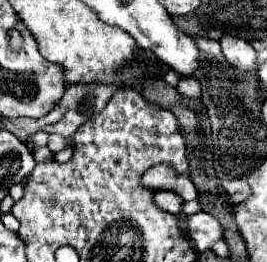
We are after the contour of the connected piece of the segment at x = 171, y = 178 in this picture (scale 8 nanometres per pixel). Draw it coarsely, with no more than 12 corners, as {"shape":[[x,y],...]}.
{"shape":[[168,164],[150,166],[140,178],[144,188],[198,198],[192,180]]}

